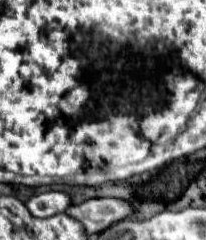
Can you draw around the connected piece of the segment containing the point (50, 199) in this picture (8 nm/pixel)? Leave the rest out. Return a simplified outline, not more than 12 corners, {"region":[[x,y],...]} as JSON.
{"region":[[45,191],[27,201],[35,217],[51,217],[71,207],[71,195]]}

